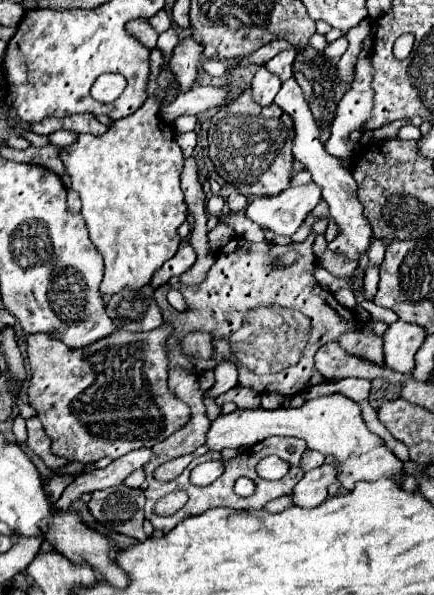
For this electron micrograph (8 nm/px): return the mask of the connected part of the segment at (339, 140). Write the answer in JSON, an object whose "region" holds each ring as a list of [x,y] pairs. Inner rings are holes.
{"region":[[[361,50],[357,60],[357,76],[353,80],[353,88],[341,100],[341,108],[337,110],[335,120],[331,122],[331,138],[325,148],[329,154],[337,158],[351,158],[351,130],[361,130],[361,124],[369,120],[373,108],[373,90],[369,88],[371,80],[371,64],[369,50]]]}

